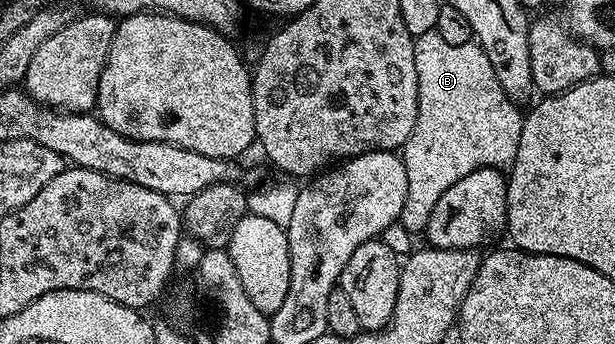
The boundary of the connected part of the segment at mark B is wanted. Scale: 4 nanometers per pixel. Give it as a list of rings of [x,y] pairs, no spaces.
[[[434,31],[415,38],[413,54],[415,55],[415,79],[417,80],[417,118],[415,119],[415,127],[411,131],[411,135],[406,139],[399,153],[401,162],[407,167],[407,199],[403,203],[399,225],[402,225],[409,233],[421,235],[424,234],[427,223],[431,219],[431,211],[435,211],[435,203],[439,203],[439,199],[443,196],[443,191],[447,191],[447,187],[453,186],[454,183],[459,183],[459,179],[463,179],[463,175],[471,175],[471,171],[479,171],[490,167],[512,166],[515,159],[515,151],[519,151],[519,135],[523,131],[523,113],[522,110],[517,110],[520,109],[518,102],[512,101],[507,95],[507,91],[503,91],[503,87],[499,85],[499,79],[495,79],[493,64],[487,59],[487,55],[482,51],[476,40],[456,45],[455,43],[447,43],[443,40],[443,35],[439,35]]]

